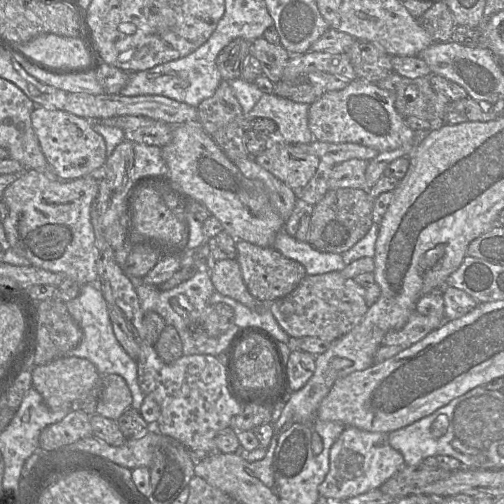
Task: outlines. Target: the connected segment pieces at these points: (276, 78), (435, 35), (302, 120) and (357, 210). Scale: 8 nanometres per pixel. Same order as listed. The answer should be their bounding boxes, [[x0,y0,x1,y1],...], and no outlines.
[[250,37,292,84],[417,1,456,42],[247,93,313,143],[307,188,374,254]]

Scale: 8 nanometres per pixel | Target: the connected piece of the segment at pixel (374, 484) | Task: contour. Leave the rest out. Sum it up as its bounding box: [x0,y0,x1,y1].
[318,427,405,503]

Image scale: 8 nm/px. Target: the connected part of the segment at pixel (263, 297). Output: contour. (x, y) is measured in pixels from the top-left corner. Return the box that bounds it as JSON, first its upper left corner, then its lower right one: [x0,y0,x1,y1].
[236,240,307,303]

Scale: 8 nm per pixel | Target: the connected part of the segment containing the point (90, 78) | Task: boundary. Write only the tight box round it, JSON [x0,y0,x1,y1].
[15,57,104,95]

